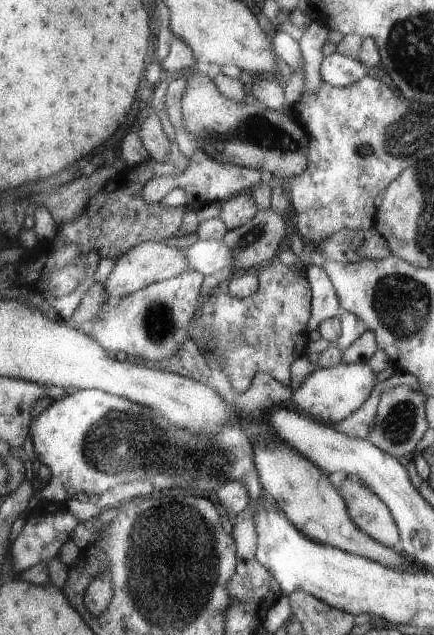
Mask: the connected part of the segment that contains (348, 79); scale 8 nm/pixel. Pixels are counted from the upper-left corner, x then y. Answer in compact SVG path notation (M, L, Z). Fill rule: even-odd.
M333 52L324 58L320 74L324 82L335 87L346 87L366 75L367 67L356 58Z

